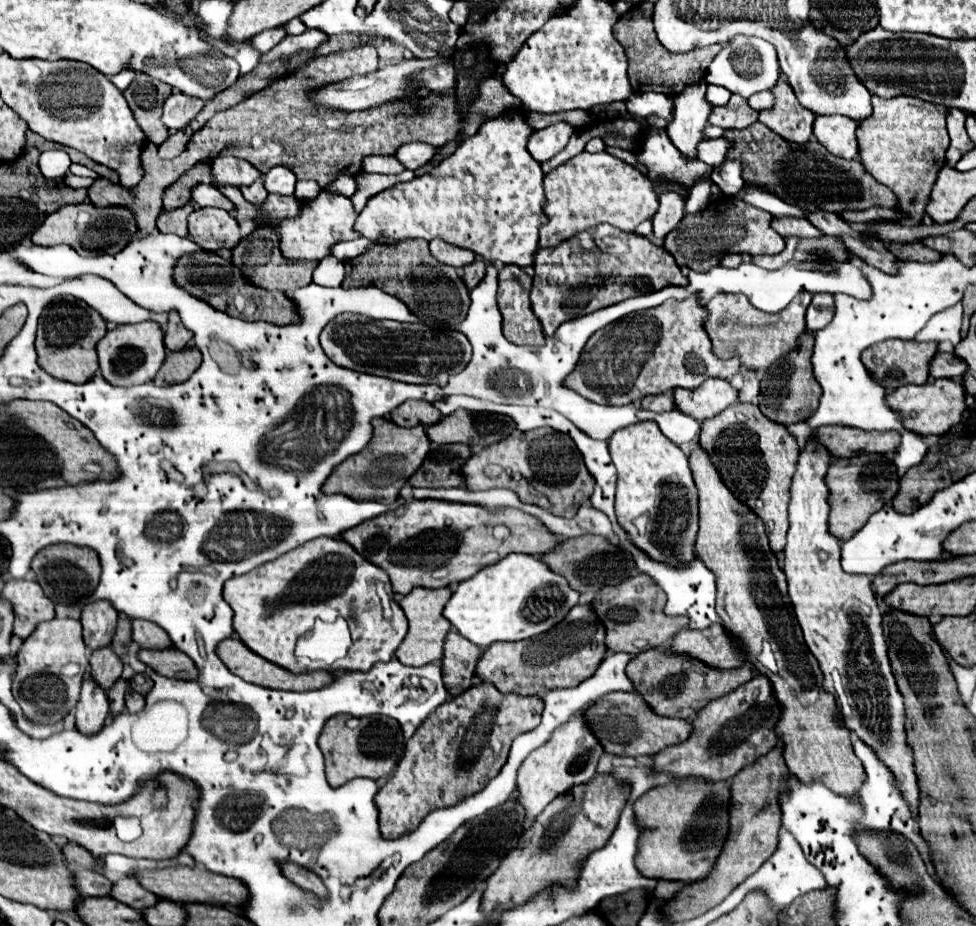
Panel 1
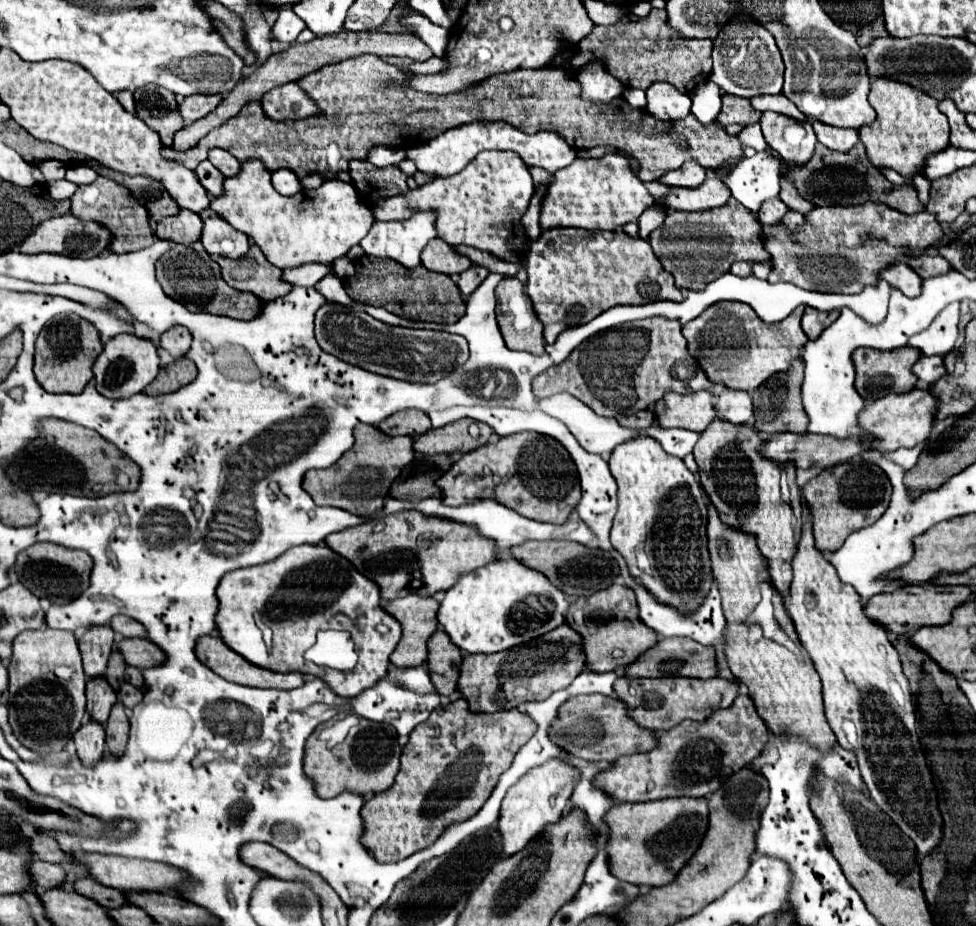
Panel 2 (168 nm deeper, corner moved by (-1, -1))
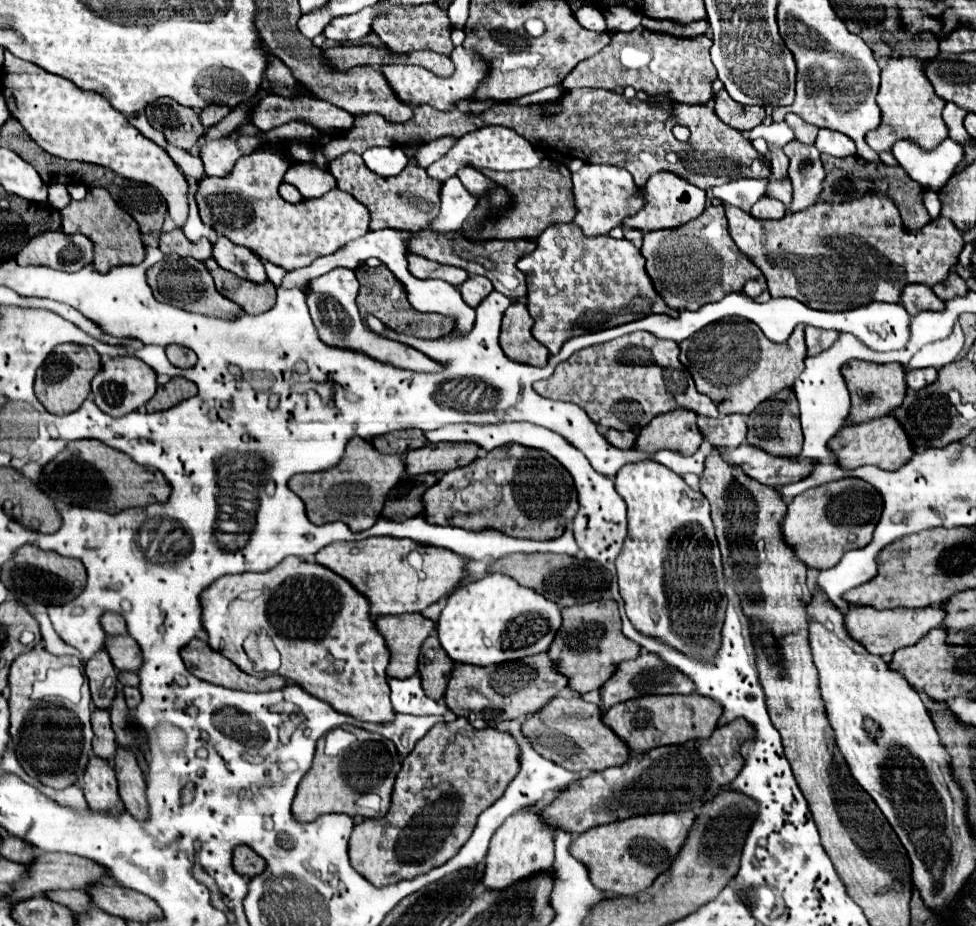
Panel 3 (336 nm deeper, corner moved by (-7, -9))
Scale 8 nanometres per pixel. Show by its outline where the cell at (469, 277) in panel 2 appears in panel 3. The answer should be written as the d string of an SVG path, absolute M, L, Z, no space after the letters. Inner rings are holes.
M470 275L462 285L460 285L460 293L462 299L470 305L470 307L478 307L478 303L492 291L492 283L488 277L480 277L480 275Z

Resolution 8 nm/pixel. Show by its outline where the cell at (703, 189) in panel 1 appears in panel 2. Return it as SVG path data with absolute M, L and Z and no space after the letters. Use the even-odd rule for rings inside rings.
M706 79L696 85L696 89L690 93L692 99L692 113L702 125L708 125L716 119L716 113L720 111L720 89L714 85L714 81Z

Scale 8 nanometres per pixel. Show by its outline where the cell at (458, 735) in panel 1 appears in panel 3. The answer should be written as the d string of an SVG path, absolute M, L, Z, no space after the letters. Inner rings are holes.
M458 717L452 723L438 723L428 731L428 737L422 737L412 753L402 761L402 769L396 777L392 805L382 819L362 819L352 831L350 837L350 861L372 885L390 885L400 879L412 879L430 871L436 865L442 865L454 857L460 847L470 839L478 815L494 805L506 785L520 771L520 747L510 733L498 731L494 727L474 729L464 717Z

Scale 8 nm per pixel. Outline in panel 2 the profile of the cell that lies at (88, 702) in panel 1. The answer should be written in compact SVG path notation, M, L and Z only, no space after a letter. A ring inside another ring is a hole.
M88 721L86 725L80 727L80 731L74 735L76 743L76 753L82 765L92 767L104 757L104 727L98 725L96 721Z

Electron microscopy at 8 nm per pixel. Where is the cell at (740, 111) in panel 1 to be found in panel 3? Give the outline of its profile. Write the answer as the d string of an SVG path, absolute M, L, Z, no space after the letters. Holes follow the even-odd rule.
M720 91L720 95L714 101L714 111L716 115L730 127L738 129L738 131L750 131L756 125L760 125L766 119L766 111L764 107L748 107L748 105L740 105L736 101L732 101L732 97L728 97L726 91Z

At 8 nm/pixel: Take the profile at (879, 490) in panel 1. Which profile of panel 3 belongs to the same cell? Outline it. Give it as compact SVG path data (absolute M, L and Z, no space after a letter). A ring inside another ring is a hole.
M846 477L820 487L812 487L798 495L790 505L782 525L784 539L796 549L800 561L808 567L830 569L850 549L860 549L870 543L876 523L884 509L882 495L874 485L862 479Z

